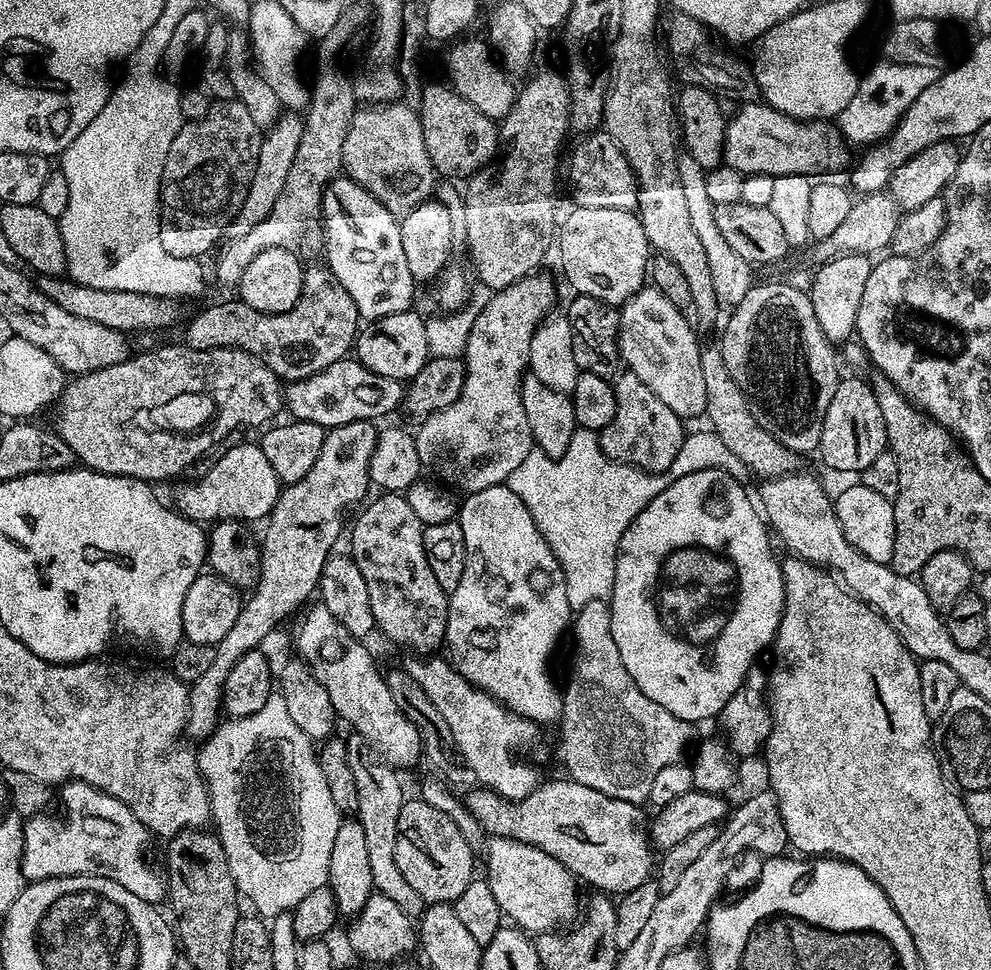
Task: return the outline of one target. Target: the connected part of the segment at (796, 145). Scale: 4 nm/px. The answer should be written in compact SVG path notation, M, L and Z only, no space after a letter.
M744 102L737 108L740 109L733 116L731 113L730 119L724 126L723 163L729 164L731 168L738 170L746 178L751 176L775 178L784 175L811 177L812 172L824 172L827 168L840 168L844 163L845 165L849 163L849 145L831 123L795 120L763 102Z

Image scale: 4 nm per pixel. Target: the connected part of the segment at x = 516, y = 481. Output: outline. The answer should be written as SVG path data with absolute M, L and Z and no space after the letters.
M577 427L574 438L570 438L570 450L566 450L566 454L562 454L560 460L550 458L540 448L533 447L532 452L526 454L522 466L518 466L518 470L514 470L514 474L508 476L506 483L510 490L514 490L514 494L518 494L518 498L522 498L522 502L526 502L542 538L546 538L550 550L554 550L554 558L558 558L566 578L568 605L575 610L586 606L586 602L608 600L611 597L614 590L618 546L630 522L634 522L634 518L638 518L638 514L644 507L659 492L666 490L666 486L670 486L686 474L707 468L720 468L741 482L747 481L750 476L744 464L738 458L734 458L734 454L730 454L730 449L722 443L722 438L718 438L718 434L711 430L689 431L684 437L674 462L666 471L643 472L641 468L635 468L632 464L620 464L616 460L611 460L602 450L597 433L589 428Z

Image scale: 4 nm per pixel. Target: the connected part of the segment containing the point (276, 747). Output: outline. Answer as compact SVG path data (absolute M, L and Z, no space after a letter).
M274 694L258 714L225 719L201 744L204 745L198 748L198 759L200 773L208 785L211 823L216 824L215 835L222 842L222 850L226 850L226 862L237 893L247 903L249 900L261 917L292 912L306 894L327 885L330 854L342 819L338 806L334 806L334 798L330 798L313 741L298 730L297 723L286 710L286 702L279 694Z

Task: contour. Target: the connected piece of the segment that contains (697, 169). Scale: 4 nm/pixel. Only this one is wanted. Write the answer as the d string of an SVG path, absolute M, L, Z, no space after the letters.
M681 151L678 155L678 178L682 178L682 190L684 191L685 201L688 204L688 213L694 231L698 234L698 239L706 254L706 263L710 266L710 279L714 282L714 294L716 295L717 305L726 306L725 309L731 310L735 308L738 302L742 302L742 298L746 298L748 291L752 289L754 283L753 265L747 264L738 253L734 251L726 238L722 238L722 234L718 230L718 222L714 222L714 214L712 213L716 204L710 202L706 191L706 170L702 166L698 166L698 162L694 162L694 158L689 152Z

